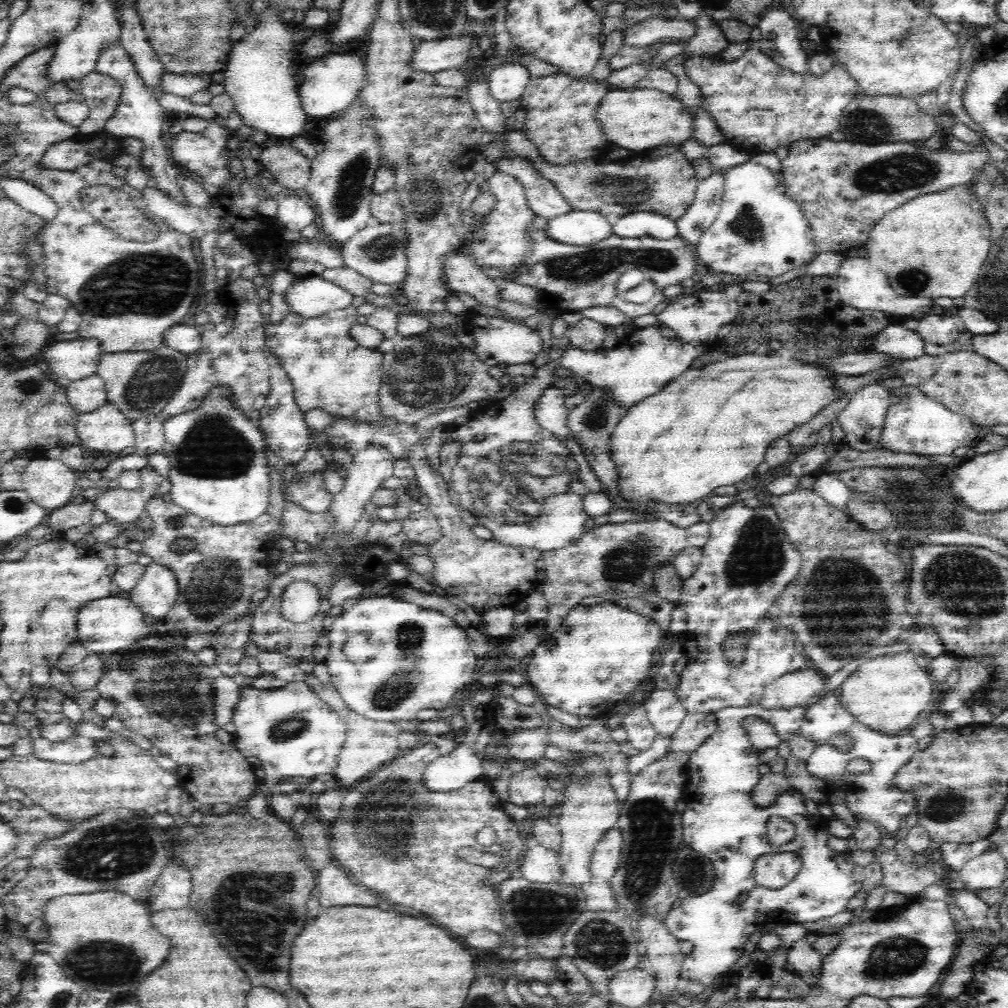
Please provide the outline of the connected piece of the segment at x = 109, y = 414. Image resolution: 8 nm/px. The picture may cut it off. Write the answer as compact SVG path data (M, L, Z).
M110 403L96 410L79 413L76 422L78 437L86 447L107 453L120 453L135 443L133 421Z

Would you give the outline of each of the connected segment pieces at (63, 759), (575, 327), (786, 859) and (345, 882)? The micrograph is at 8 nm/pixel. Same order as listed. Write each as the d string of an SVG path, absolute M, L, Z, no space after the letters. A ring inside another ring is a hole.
M78 735L61 741L50 741L44 737L33 740L33 755L40 760L57 763L82 762L96 756L94 740Z
M582 317L570 325L566 336L570 337L570 346L586 352L600 353L601 345L606 336L605 327L588 317Z
M791 851L770 854L755 864L753 880L758 887L779 890L789 886L801 872L803 861Z
M330 862L325 870L317 877L317 888L320 891L318 900L321 908L334 908L334 906L374 906L374 898L370 891L364 890L361 885L355 884L348 874L344 873L334 862Z

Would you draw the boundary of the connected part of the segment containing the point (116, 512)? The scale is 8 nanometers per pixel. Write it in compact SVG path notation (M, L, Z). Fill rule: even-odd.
M110 484L102 489L93 500L93 504L106 513L108 518L112 517L118 523L132 523L142 516L147 503L140 488L126 490L118 484Z

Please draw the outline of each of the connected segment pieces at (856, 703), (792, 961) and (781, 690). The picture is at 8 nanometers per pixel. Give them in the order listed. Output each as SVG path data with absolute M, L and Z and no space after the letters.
M910 652L888 654L866 660L838 687L840 703L860 724L889 735L910 730L918 714L926 710L932 700L932 682L928 672L916 666Z
M804 938L792 942L787 955L787 964L792 965L796 974L799 974L804 981L811 985L819 979L822 957L812 949L811 944Z
M807 665L767 684L758 703L760 708L770 712L804 706L810 698L824 692L825 683L816 668Z

